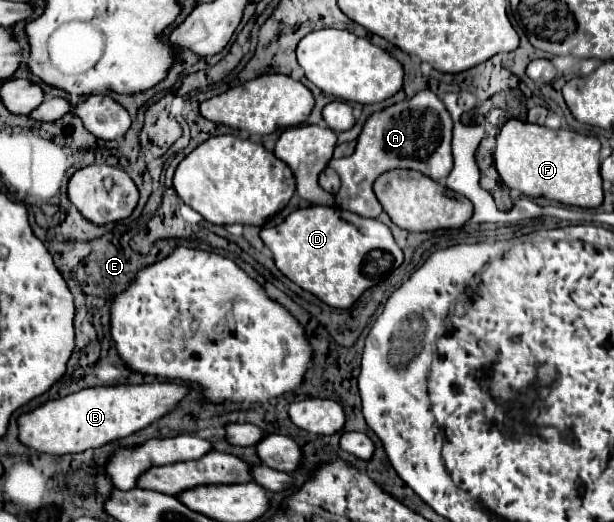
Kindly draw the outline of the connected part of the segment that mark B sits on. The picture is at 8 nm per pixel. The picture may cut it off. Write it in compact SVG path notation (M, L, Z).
M155 381L141 385L109 385L109 387L87 387L71 393L63 399L51 399L23 413L17 419L17 439L39 453L65 455L83 453L85 449L103 447L105 443L133 435L153 421L159 421L165 413L173 411L179 401L189 395L191 387L173 381Z

